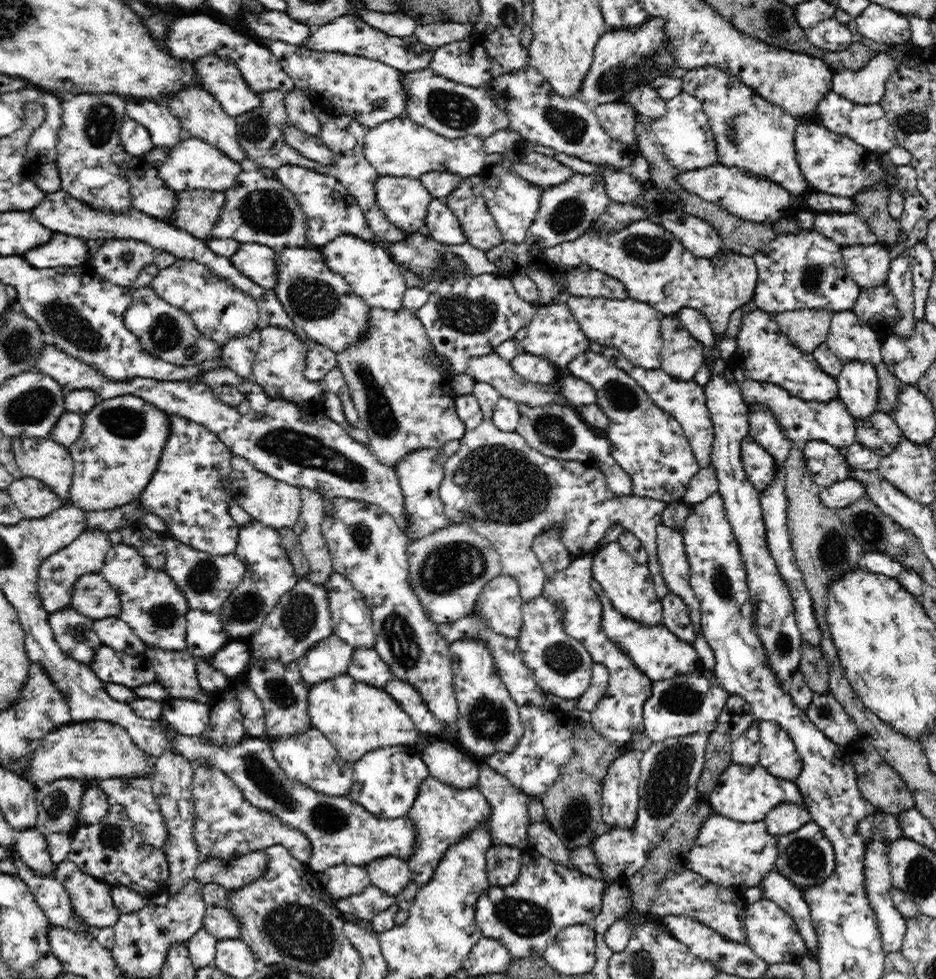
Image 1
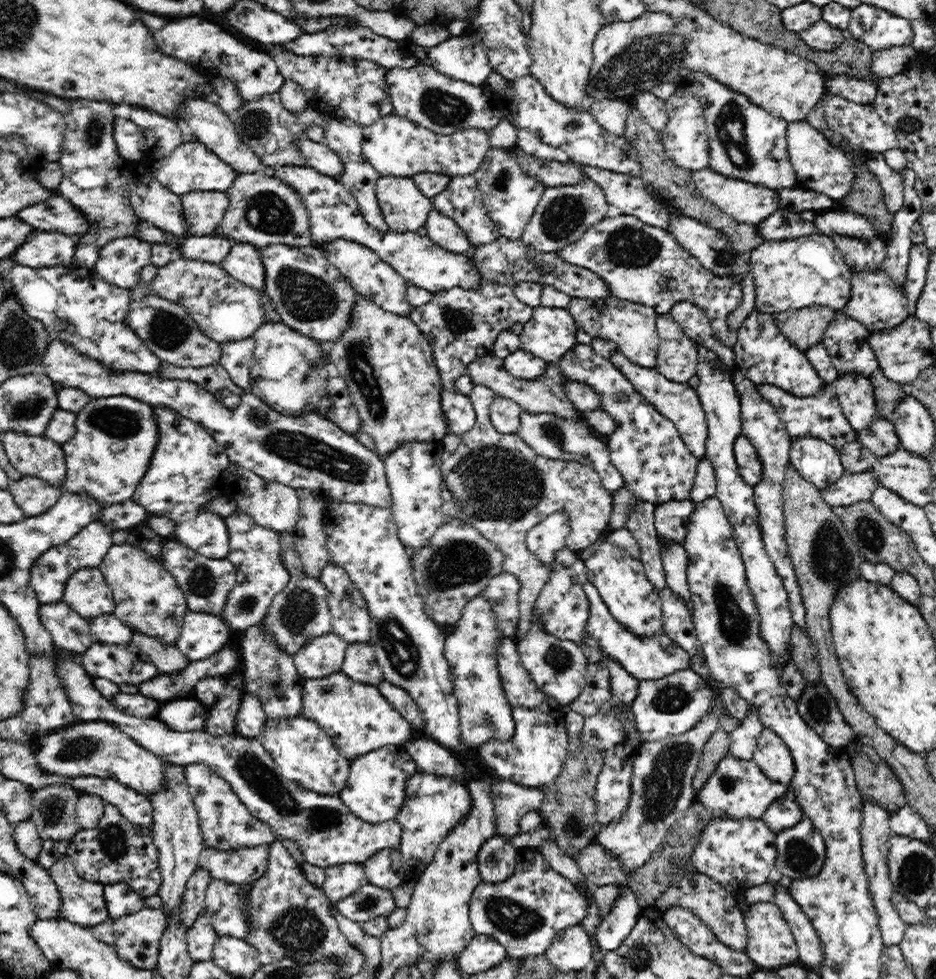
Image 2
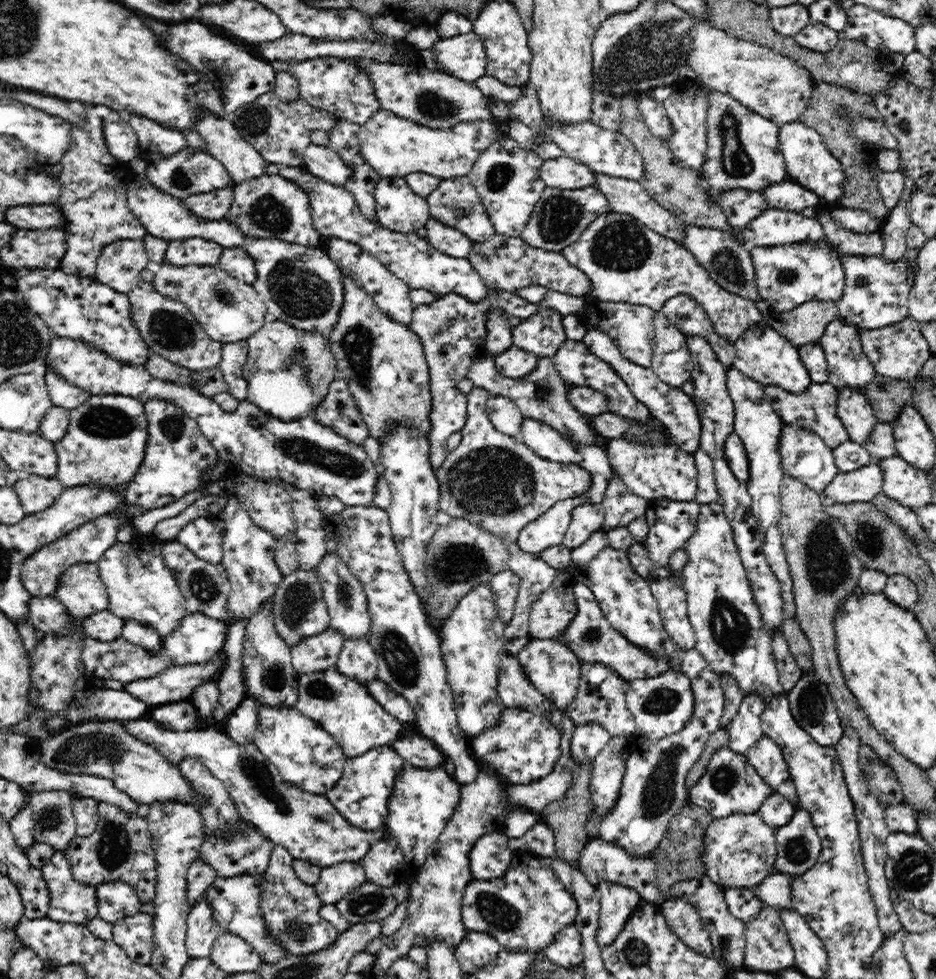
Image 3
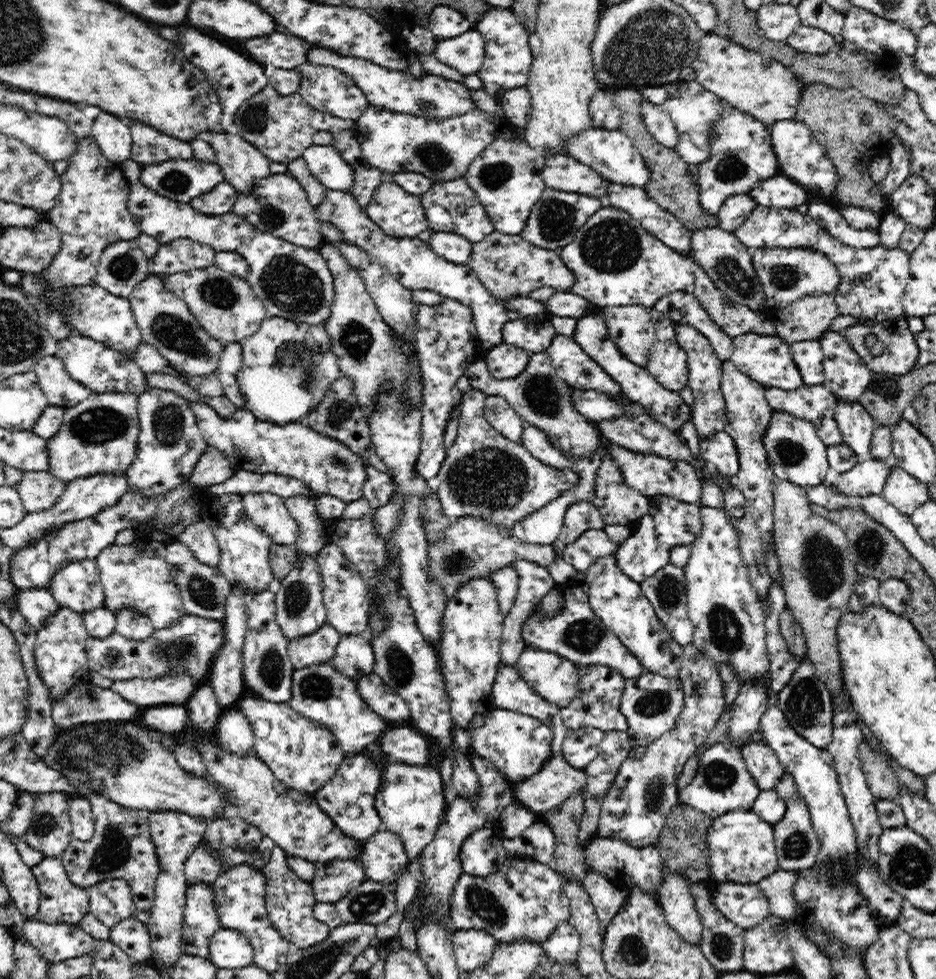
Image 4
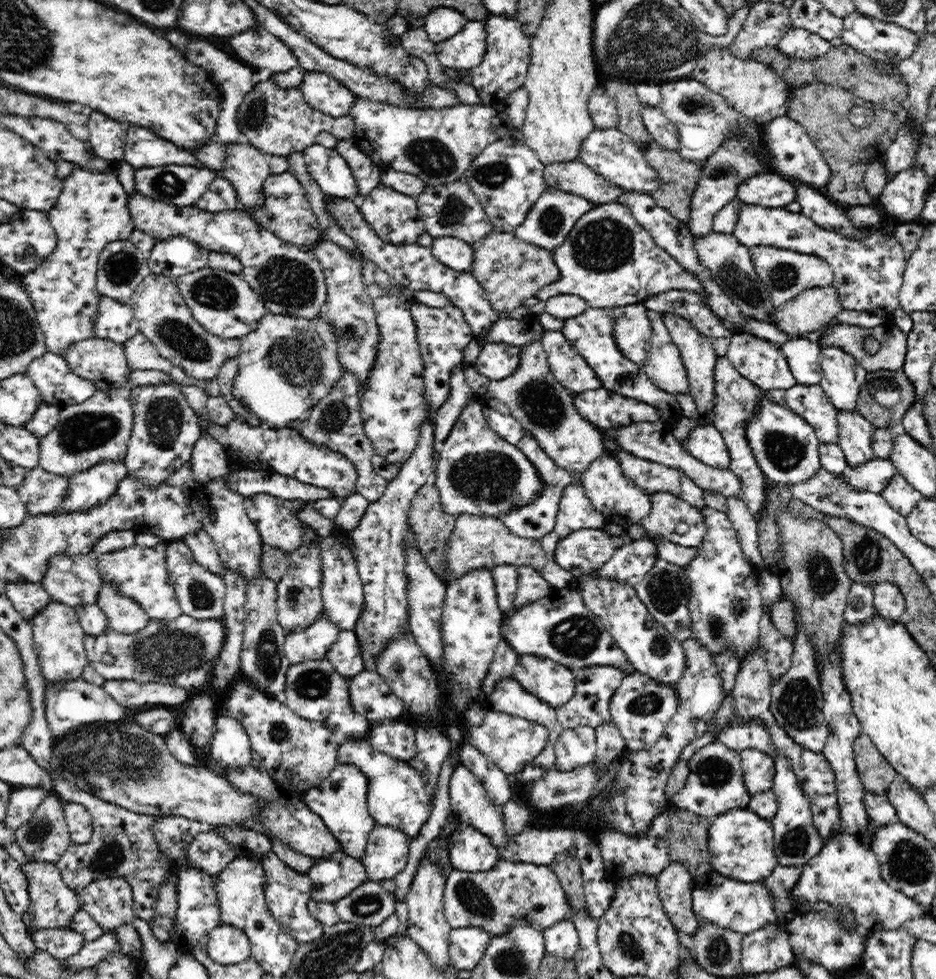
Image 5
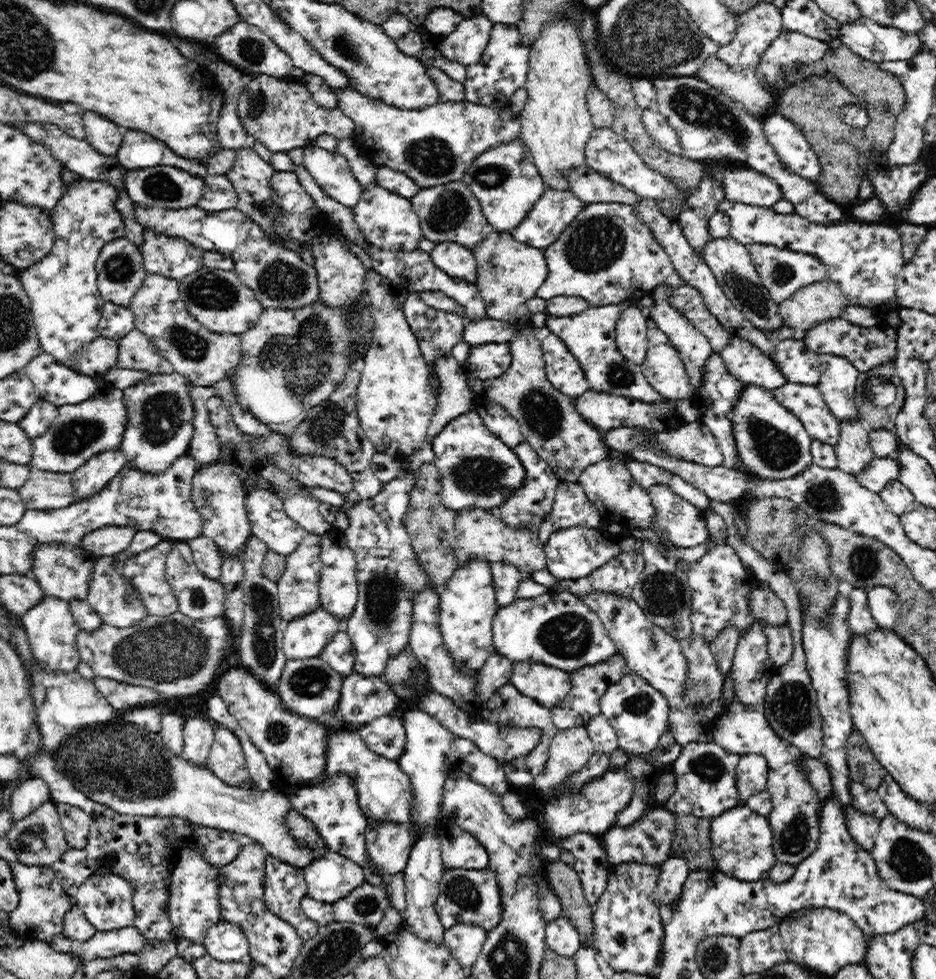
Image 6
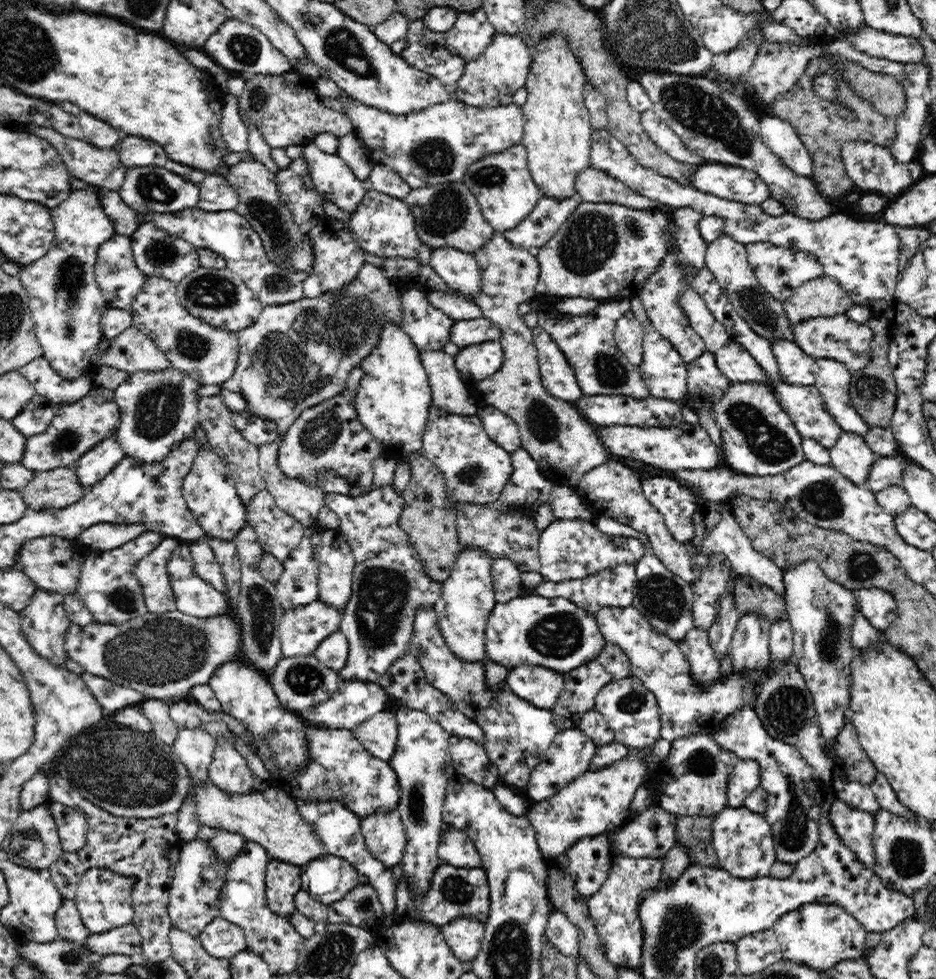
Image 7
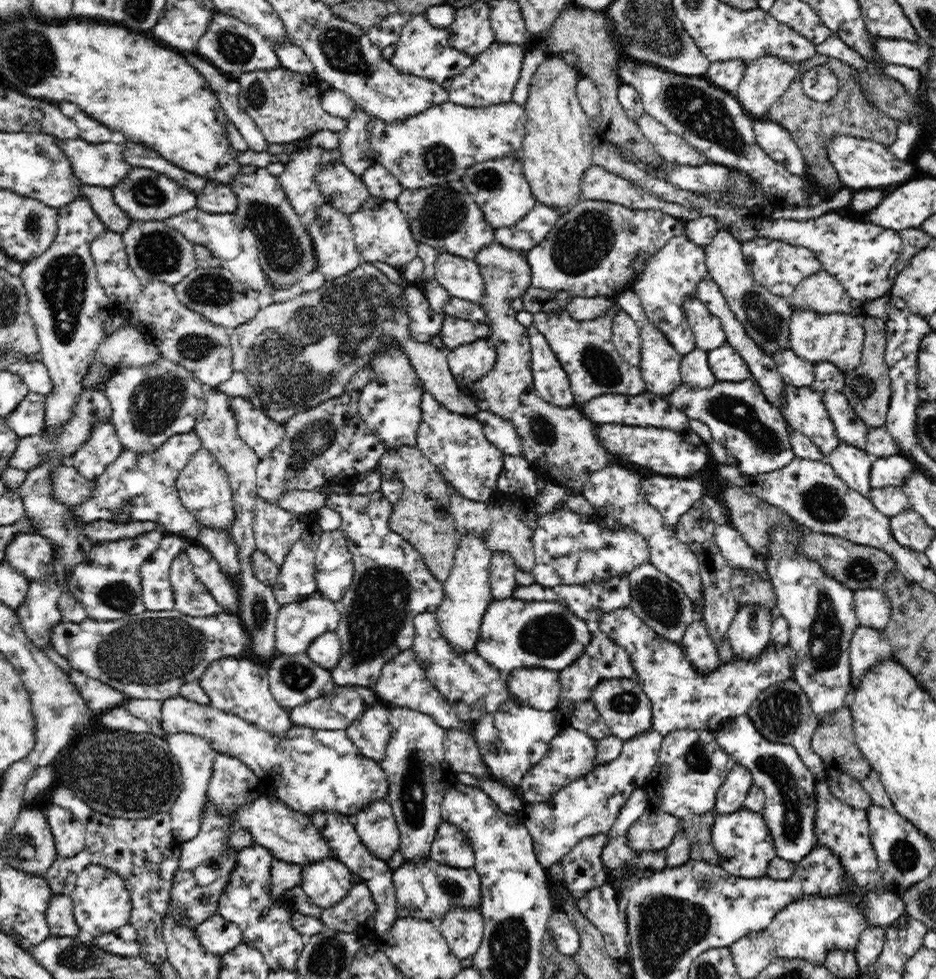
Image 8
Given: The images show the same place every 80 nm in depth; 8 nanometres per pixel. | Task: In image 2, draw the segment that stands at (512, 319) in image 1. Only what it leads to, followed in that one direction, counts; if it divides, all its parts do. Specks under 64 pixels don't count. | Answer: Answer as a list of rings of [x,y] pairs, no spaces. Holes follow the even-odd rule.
[[[480,280],[476,290],[456,286],[450,290],[433,293],[429,304],[412,308],[410,318],[426,337],[432,347],[433,359],[441,380],[441,407],[445,414],[447,432],[462,435],[475,423],[476,417],[469,395],[454,389],[454,380],[467,374],[468,365],[481,356],[492,354],[492,345],[500,331],[510,329],[515,322],[524,324],[533,315],[535,308],[516,298],[512,287],[507,284],[492,284]]]

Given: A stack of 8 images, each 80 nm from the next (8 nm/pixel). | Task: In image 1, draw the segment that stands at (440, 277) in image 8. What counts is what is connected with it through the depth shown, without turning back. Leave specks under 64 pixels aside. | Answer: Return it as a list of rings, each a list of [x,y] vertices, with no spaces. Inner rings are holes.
[[[432,198],[427,211],[425,225],[428,226],[429,236],[436,242],[460,246],[467,241],[457,216],[443,204],[443,199]]]

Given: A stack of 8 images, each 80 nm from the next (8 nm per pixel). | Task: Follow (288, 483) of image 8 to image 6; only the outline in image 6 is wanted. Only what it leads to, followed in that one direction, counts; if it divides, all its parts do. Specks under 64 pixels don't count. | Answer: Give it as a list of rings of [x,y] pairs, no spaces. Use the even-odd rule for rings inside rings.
[[[349,369],[336,390],[318,406],[310,408],[307,417],[289,436],[289,450],[297,456],[323,456],[339,462],[354,480],[354,490],[362,500],[376,496],[383,485],[372,471],[371,458],[376,445],[370,441],[361,427],[357,413],[357,388],[361,372]]]

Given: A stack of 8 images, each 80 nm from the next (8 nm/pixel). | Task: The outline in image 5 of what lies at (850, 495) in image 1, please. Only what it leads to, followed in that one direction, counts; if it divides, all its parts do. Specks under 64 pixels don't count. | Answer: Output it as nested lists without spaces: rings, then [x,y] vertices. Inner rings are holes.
[[[876,457],[860,466],[846,467],[840,477],[842,482],[846,481],[846,484],[852,488],[881,494],[888,482],[892,480],[892,476],[896,476],[897,473],[896,465],[891,458]]]

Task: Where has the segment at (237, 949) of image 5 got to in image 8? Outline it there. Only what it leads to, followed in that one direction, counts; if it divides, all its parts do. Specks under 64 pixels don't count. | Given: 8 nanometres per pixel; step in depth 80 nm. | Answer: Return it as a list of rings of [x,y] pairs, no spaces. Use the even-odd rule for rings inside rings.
[[[218,912],[203,920],[194,929],[200,944],[208,952],[218,956],[244,943],[240,927],[220,916]]]

